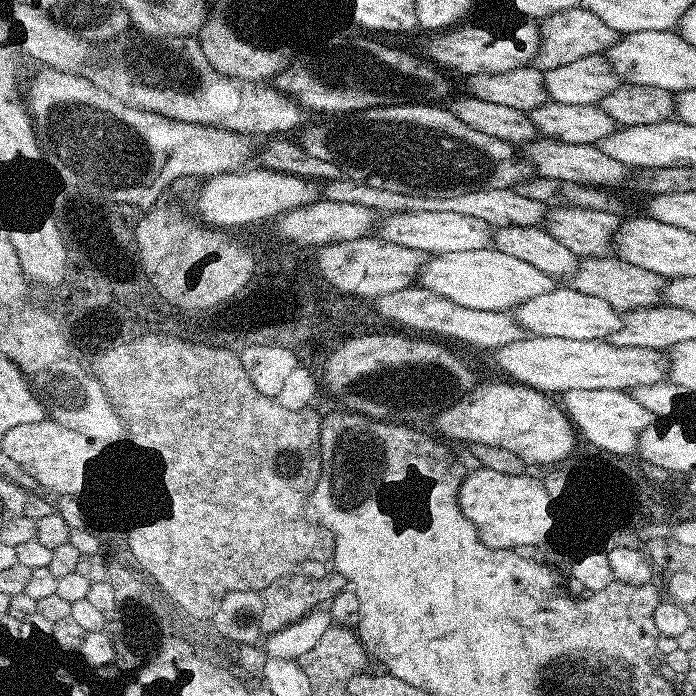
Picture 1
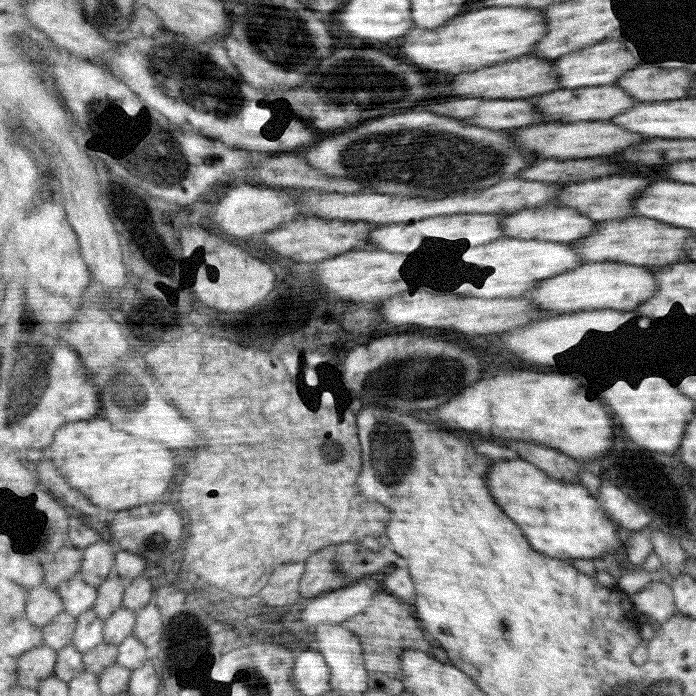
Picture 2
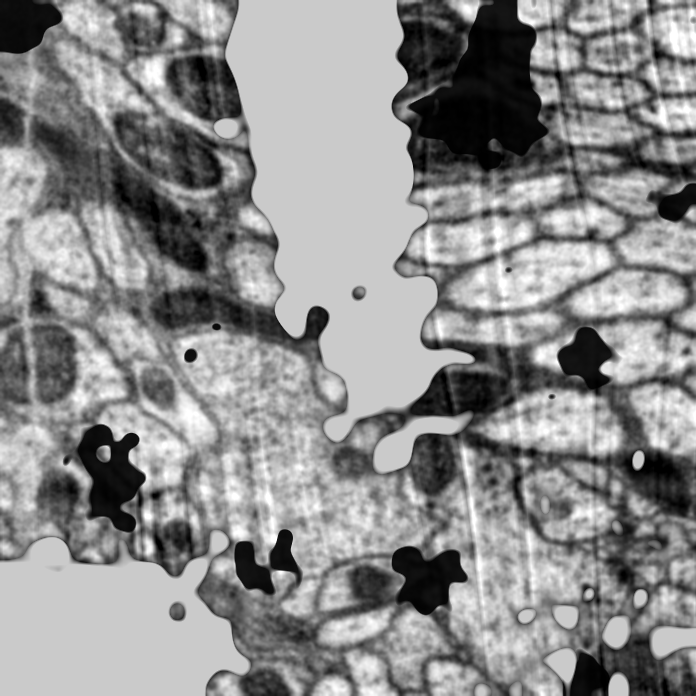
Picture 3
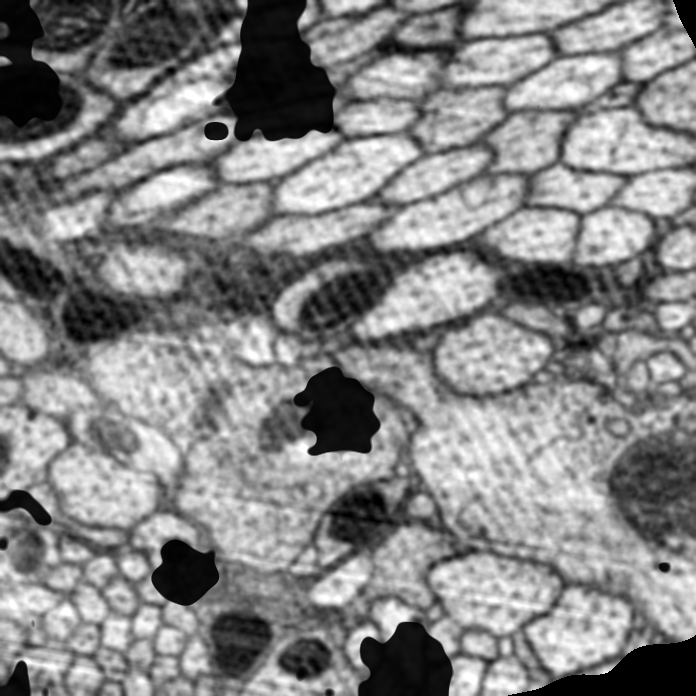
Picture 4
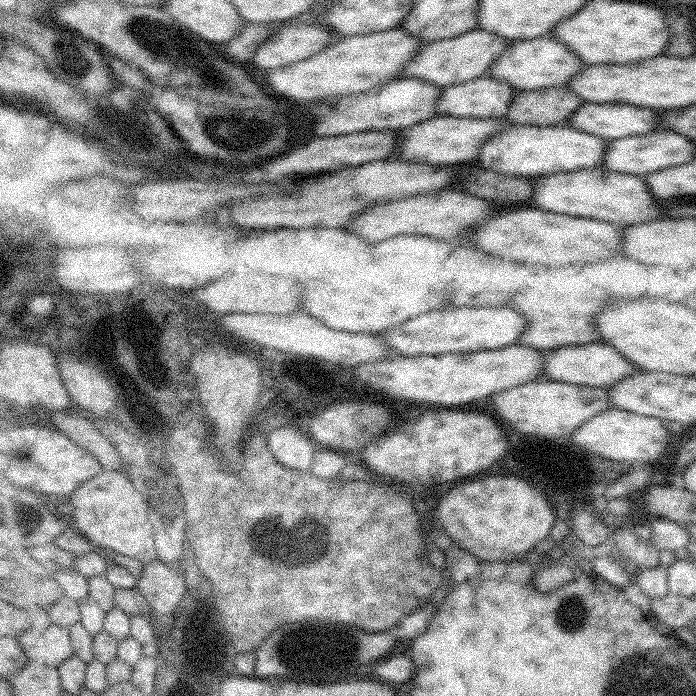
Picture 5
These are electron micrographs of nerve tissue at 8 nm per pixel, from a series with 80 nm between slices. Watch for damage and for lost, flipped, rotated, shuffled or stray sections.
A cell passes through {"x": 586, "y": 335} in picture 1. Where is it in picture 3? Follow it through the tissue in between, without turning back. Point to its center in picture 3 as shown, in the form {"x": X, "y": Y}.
{"x": 624, "y": 292}

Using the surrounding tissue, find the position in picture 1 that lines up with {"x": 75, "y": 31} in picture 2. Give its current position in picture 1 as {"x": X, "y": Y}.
{"x": 39, "y": 33}

